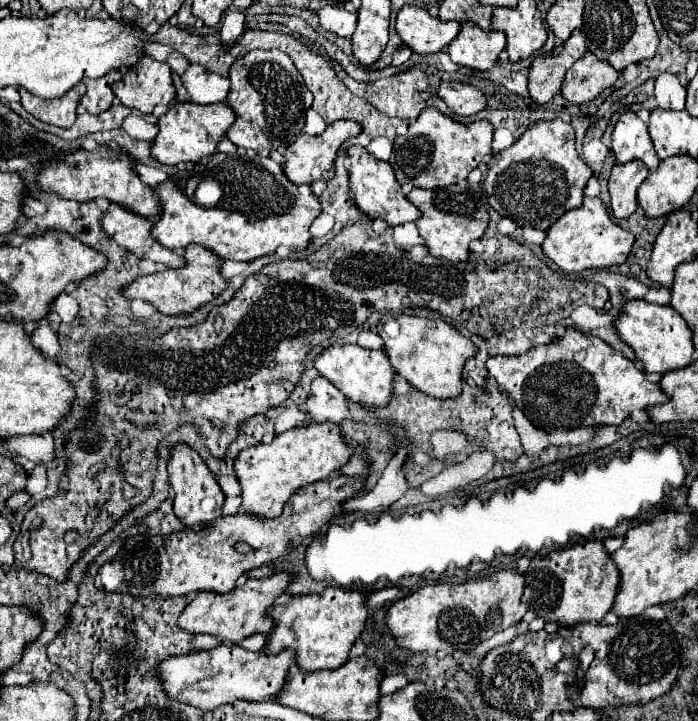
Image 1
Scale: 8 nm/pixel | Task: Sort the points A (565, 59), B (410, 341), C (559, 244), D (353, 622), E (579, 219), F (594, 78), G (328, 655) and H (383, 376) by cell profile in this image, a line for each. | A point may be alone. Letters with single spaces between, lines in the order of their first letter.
A
B
C E
D G
F
H

